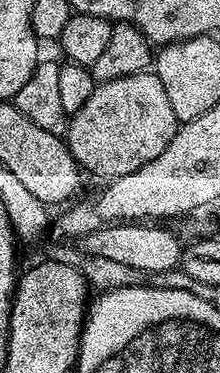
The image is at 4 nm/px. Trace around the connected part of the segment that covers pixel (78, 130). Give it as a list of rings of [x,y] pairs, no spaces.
[[[152,70],[140,71],[131,77],[116,79],[110,83],[97,83],[91,97],[70,118],[67,128],[69,152],[75,157],[82,172],[98,175],[101,181],[112,181],[127,173],[135,173],[147,161],[155,161],[167,145],[171,145],[171,137],[175,137],[179,124],[175,112],[171,110],[171,100],[163,90],[163,81]]]

